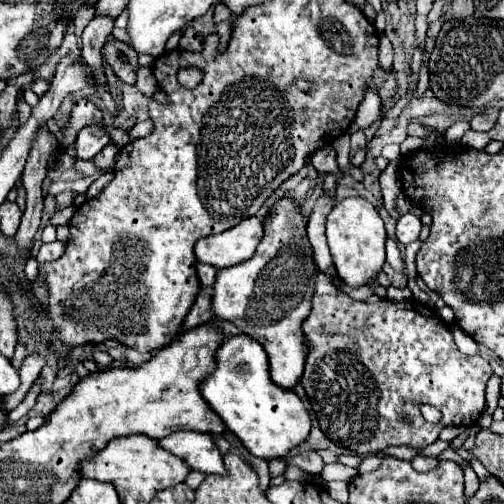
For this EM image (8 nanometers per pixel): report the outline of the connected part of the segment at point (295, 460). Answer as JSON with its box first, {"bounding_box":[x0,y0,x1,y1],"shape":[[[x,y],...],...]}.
{"bounding_box":[285,451,323,475],"shape":[[[311,451],[311,453],[303,453],[303,455],[297,455],[297,457],[291,457],[291,459],[285,459],[287,465],[297,465],[301,467],[305,473],[309,475],[319,475],[323,471],[323,459],[319,453]]]}

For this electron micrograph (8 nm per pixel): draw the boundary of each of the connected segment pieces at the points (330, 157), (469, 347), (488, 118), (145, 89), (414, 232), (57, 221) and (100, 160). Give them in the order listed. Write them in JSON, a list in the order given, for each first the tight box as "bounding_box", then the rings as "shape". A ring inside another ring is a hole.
[{"bounding_box":[310,144,342,181],"shape":[[[330,144],[318,149],[310,159],[318,173],[332,173],[337,181],[341,178],[342,172],[337,165],[336,151]]]},{"bounding_box":[451,325,479,355],"shape":[[[453,325],[451,331],[453,331],[453,335],[455,335],[455,343],[457,343],[457,347],[459,347],[461,353],[465,353],[465,355],[477,355],[477,353],[479,353],[479,345],[473,341],[471,335],[467,335],[467,333],[465,333],[463,329],[459,329],[457,325]]]},{"bounding_box":[471,107,499,131],"shape":[[[487,107],[483,113],[479,113],[471,119],[471,129],[489,131],[497,123],[497,117],[499,117],[499,109],[497,107]]]},{"bounding_box":[137,67,155,97],"shape":[[[141,67],[139,73],[137,73],[137,89],[145,95],[145,97],[151,97],[155,93],[155,77],[151,73],[151,69],[147,67]]]},{"bounding_box":[397,213,421,245],"shape":[[[405,213],[399,221],[397,221],[397,241],[403,243],[403,245],[409,245],[411,241],[415,241],[419,237],[419,231],[421,231],[421,221],[411,215],[411,213]]]},{"bounding_box":[51,205,75,227],"shape":[[[73,205],[67,207],[67,209],[61,209],[61,211],[57,211],[57,213],[53,213],[53,217],[51,217],[51,225],[53,225],[53,227],[67,225],[67,223],[71,221],[73,213],[75,213],[75,207],[73,207]]]},{"bounding_box":[93,143,119,171],"shape":[[[109,143],[107,147],[103,147],[103,151],[101,151],[99,155],[95,155],[95,157],[93,157],[95,167],[97,167],[97,169],[101,169],[101,171],[111,171],[111,169],[115,167],[117,153],[119,153],[119,149],[117,149],[115,145],[111,145],[111,143]]]}]

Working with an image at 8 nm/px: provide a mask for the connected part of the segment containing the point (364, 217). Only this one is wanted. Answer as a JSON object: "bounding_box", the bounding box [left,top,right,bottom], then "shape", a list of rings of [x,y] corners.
{"bounding_box":[327,197,385,287],"shape":[[[361,197],[343,199],[333,207],[327,217],[327,243],[331,249],[331,257],[337,269],[337,275],[349,287],[367,285],[377,277],[377,273],[385,265],[385,225],[379,217],[377,209]]]}

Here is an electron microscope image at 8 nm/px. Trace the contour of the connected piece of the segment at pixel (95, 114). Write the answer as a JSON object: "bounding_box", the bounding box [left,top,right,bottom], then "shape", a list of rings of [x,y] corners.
{"bounding_box":[63,99,103,147],"shape":[[[79,99],[77,105],[73,107],[73,113],[71,113],[71,121],[69,125],[65,127],[63,135],[65,135],[65,147],[69,147],[77,133],[87,127],[87,125],[93,125],[93,123],[99,123],[103,119],[103,113],[101,109],[97,109],[89,99]]]}

